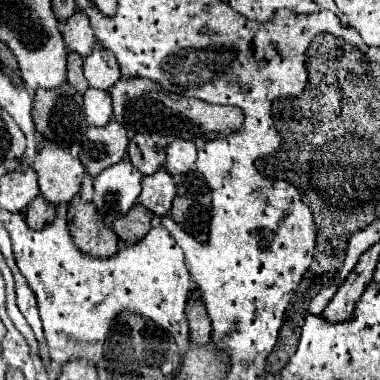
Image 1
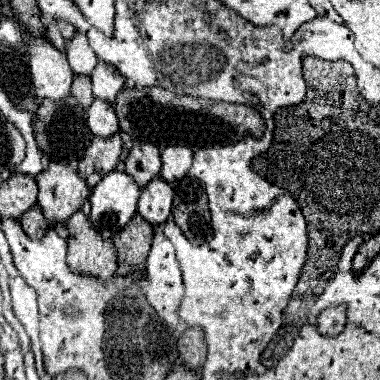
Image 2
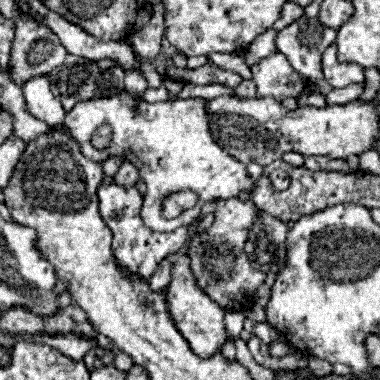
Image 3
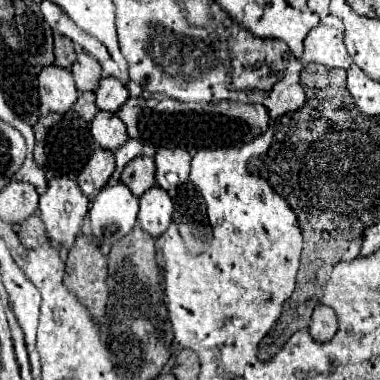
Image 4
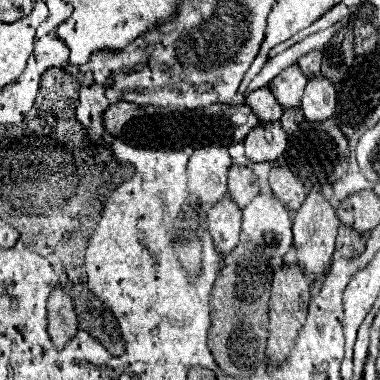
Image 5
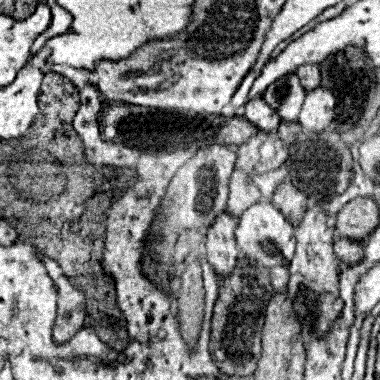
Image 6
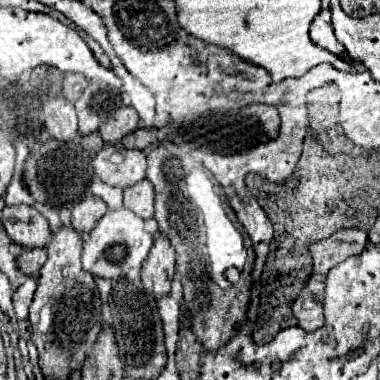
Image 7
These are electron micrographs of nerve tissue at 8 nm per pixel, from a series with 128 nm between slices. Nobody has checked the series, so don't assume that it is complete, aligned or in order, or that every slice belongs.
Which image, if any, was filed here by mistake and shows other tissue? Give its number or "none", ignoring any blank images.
3

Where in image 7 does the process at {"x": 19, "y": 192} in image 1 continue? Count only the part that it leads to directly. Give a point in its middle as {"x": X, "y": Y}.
{"x": 26, "y": 226}

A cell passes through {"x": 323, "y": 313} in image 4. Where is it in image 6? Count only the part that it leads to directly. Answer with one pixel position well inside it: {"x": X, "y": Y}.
{"x": 71, "y": 304}

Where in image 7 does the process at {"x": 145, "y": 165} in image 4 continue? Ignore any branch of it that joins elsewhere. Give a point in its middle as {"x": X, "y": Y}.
{"x": 140, "y": 199}

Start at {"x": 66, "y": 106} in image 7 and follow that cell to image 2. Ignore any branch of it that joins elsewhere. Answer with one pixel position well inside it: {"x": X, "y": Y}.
{"x": 52, "y": 77}

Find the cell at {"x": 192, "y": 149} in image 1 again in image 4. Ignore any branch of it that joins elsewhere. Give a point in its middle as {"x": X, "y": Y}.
{"x": 173, "y": 165}

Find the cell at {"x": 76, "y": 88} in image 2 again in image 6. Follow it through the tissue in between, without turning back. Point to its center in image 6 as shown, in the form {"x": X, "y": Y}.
{"x": 288, "y": 131}

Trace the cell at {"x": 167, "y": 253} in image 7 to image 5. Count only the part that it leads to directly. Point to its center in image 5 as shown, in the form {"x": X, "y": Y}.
{"x": 223, "y": 226}

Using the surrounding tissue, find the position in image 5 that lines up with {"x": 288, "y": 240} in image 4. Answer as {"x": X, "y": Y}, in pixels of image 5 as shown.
{"x": 91, "y": 240}

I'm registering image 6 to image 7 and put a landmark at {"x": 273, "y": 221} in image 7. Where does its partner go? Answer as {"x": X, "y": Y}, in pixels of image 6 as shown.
{"x": 106, "y": 221}

